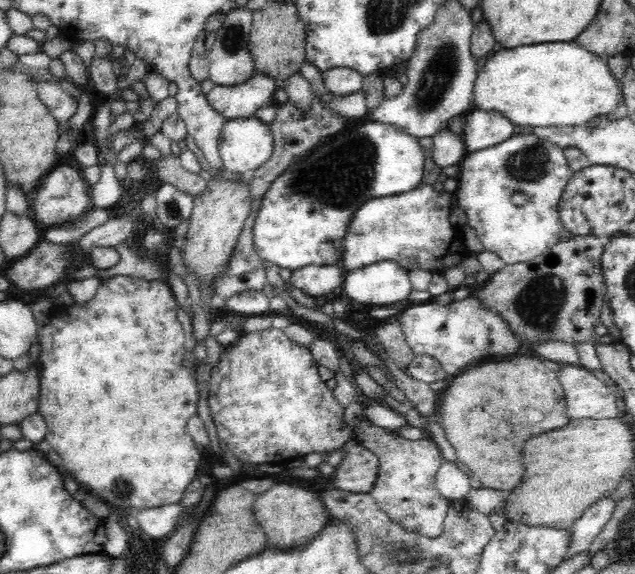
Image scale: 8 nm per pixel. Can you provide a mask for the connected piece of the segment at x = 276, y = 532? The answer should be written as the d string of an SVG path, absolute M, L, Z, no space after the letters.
M274 484L266 494L258 496L253 502L254 518L264 526L270 548L294 548L309 544L314 536L329 522L326 507L321 495L304 487L290 484Z

